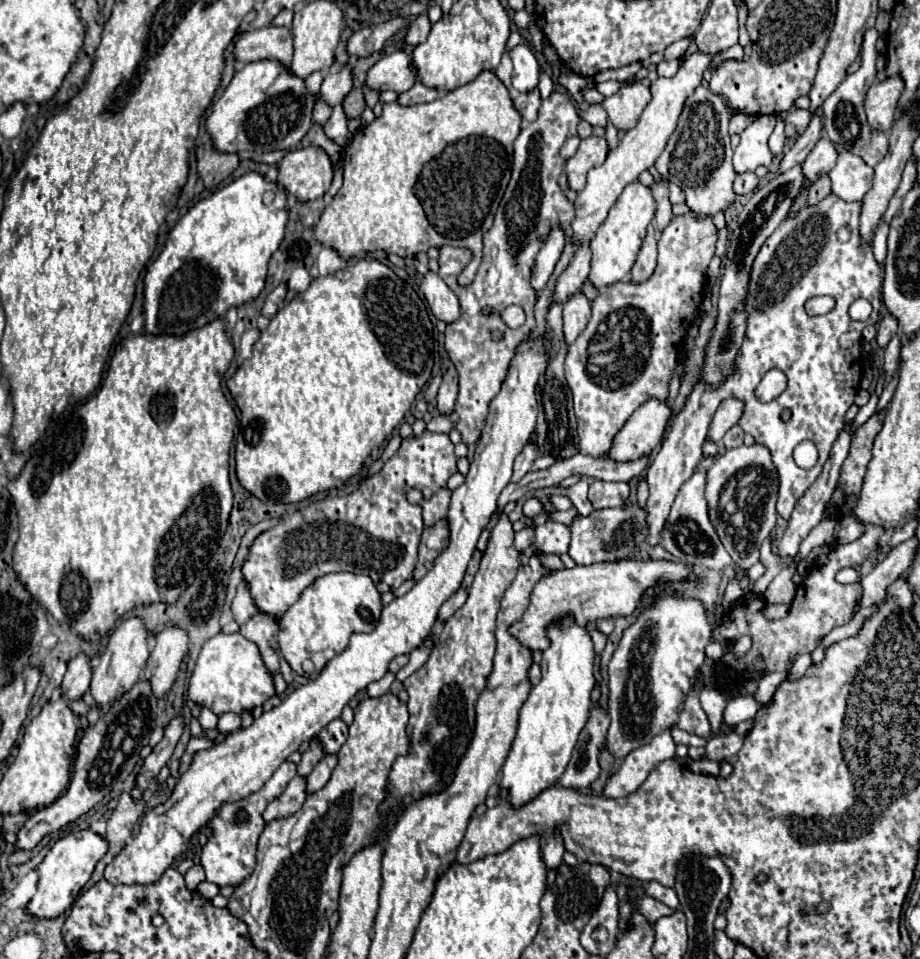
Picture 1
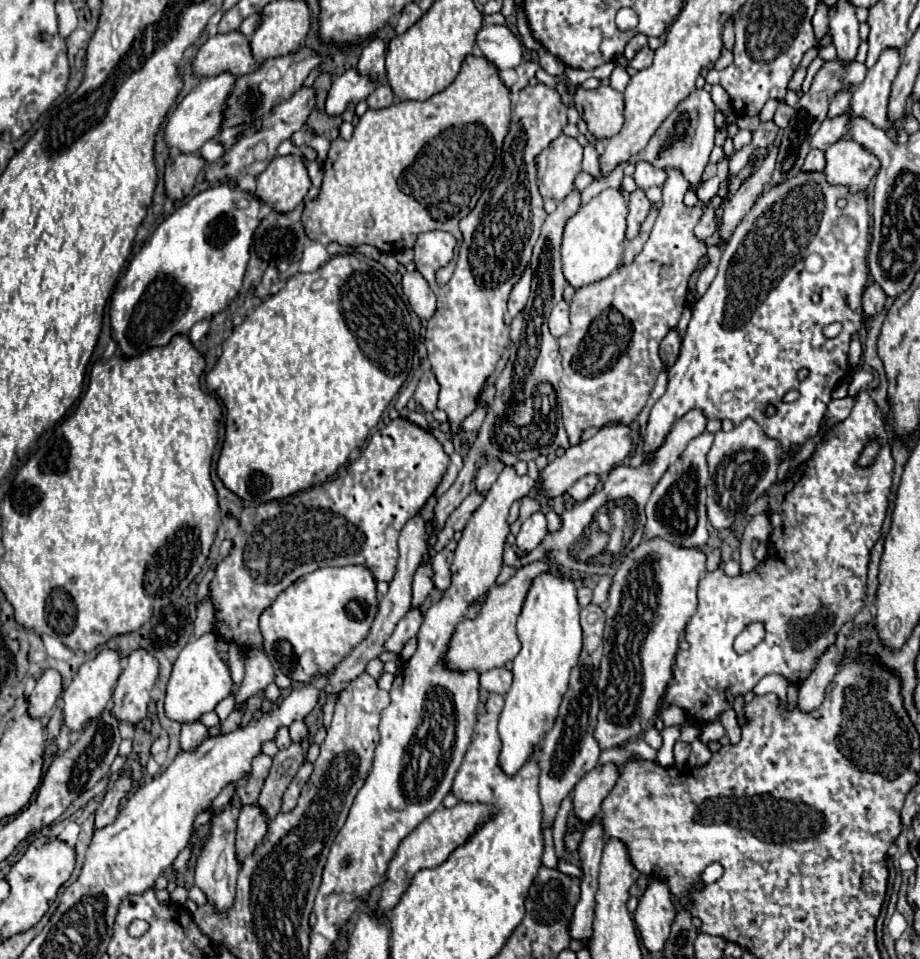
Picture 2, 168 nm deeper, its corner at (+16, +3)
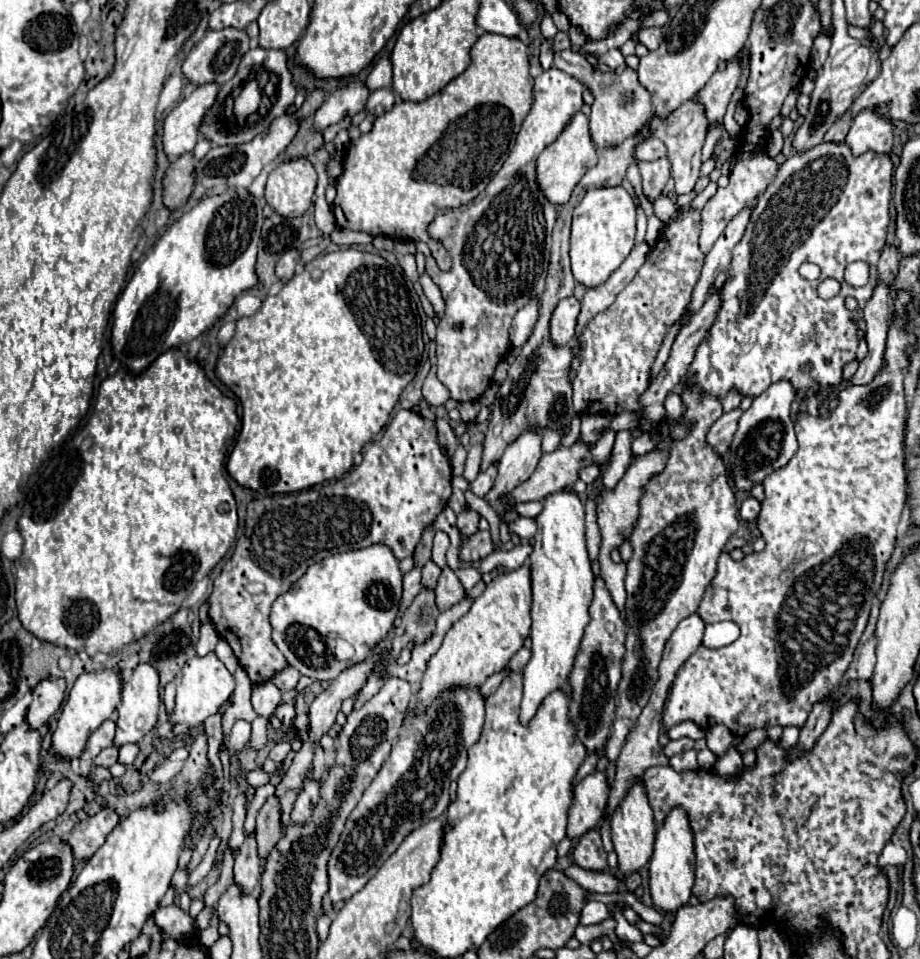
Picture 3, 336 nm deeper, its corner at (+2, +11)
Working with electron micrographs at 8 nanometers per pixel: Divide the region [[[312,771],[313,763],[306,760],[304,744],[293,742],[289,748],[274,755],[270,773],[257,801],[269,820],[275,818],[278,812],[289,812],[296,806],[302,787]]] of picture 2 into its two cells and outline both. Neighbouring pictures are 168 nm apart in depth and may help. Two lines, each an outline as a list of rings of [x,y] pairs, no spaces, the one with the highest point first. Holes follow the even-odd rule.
[[[293,742],[289,748],[279,750],[273,757],[272,767],[264,787],[260,791],[257,804],[264,808],[268,819],[272,820],[281,811],[283,794],[306,761],[304,744]]]
[[[307,760],[304,761],[302,767],[298,770],[298,773],[294,776],[294,779],[290,782],[290,785],[288,785],[288,788],[283,794],[281,811],[289,812],[296,806],[302,787],[304,787],[308,778],[310,778],[312,771],[313,763]]]

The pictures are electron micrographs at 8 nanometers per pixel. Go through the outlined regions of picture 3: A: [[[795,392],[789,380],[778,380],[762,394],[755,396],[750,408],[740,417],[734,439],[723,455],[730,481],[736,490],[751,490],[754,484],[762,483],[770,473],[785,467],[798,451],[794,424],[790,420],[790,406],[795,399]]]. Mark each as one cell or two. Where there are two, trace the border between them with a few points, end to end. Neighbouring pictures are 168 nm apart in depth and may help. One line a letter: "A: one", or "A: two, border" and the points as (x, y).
A: one

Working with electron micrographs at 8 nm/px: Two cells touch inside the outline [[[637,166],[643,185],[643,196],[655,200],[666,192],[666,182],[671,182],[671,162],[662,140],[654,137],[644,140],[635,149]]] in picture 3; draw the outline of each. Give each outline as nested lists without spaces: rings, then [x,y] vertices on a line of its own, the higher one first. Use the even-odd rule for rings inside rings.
[[[651,134],[651,138],[644,140],[637,146],[635,149],[635,155],[637,162],[654,161],[667,156],[667,148],[662,140],[659,140],[659,138],[656,138]]]
[[[667,156],[654,161],[637,162],[643,185],[643,196],[655,200],[666,192],[666,182],[671,182],[671,162]]]

